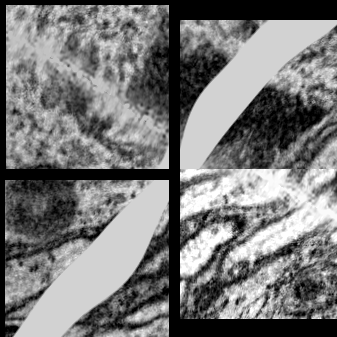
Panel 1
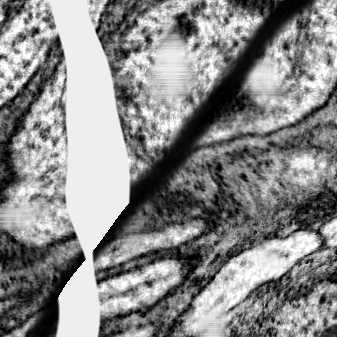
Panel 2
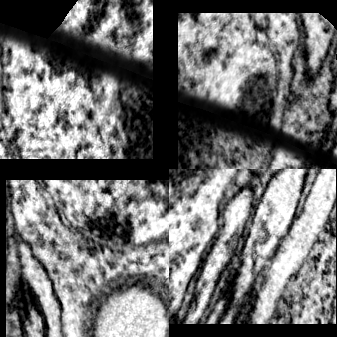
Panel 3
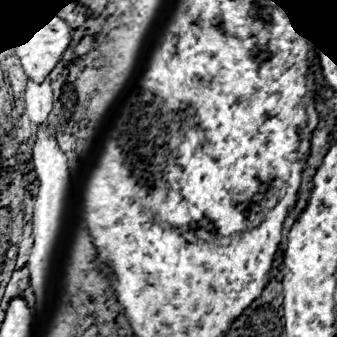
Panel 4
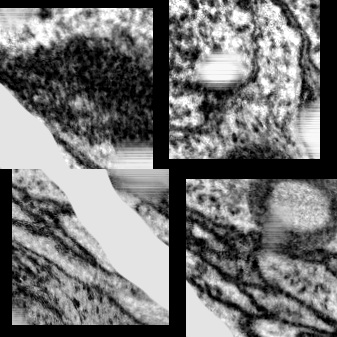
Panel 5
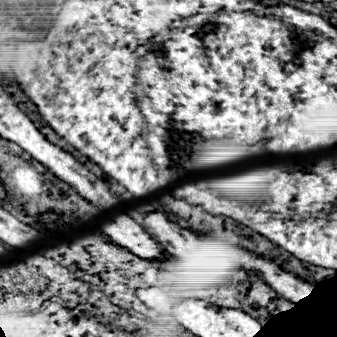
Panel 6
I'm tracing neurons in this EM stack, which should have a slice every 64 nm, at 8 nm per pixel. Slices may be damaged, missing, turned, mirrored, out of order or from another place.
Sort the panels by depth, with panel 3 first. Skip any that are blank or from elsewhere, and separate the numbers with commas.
3, 5, 1, 6, 4, 2

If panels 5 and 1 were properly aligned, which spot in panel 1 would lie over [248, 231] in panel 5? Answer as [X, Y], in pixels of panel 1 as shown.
[81, 233]

